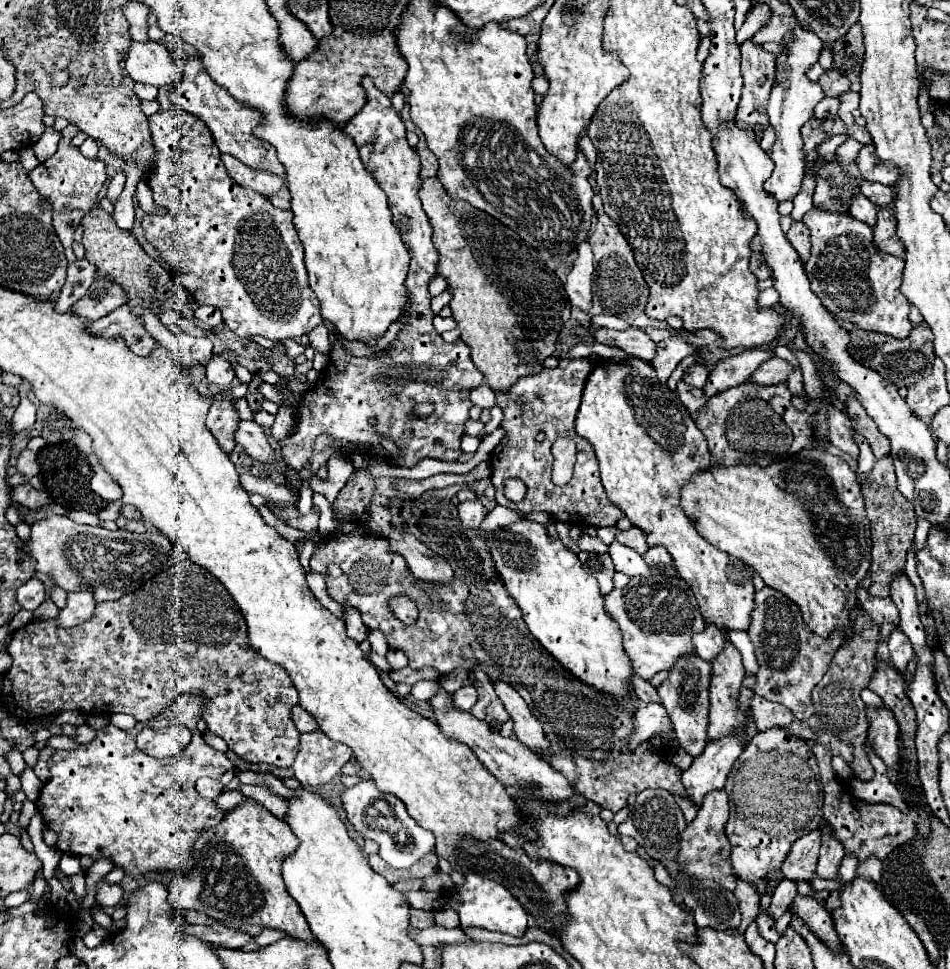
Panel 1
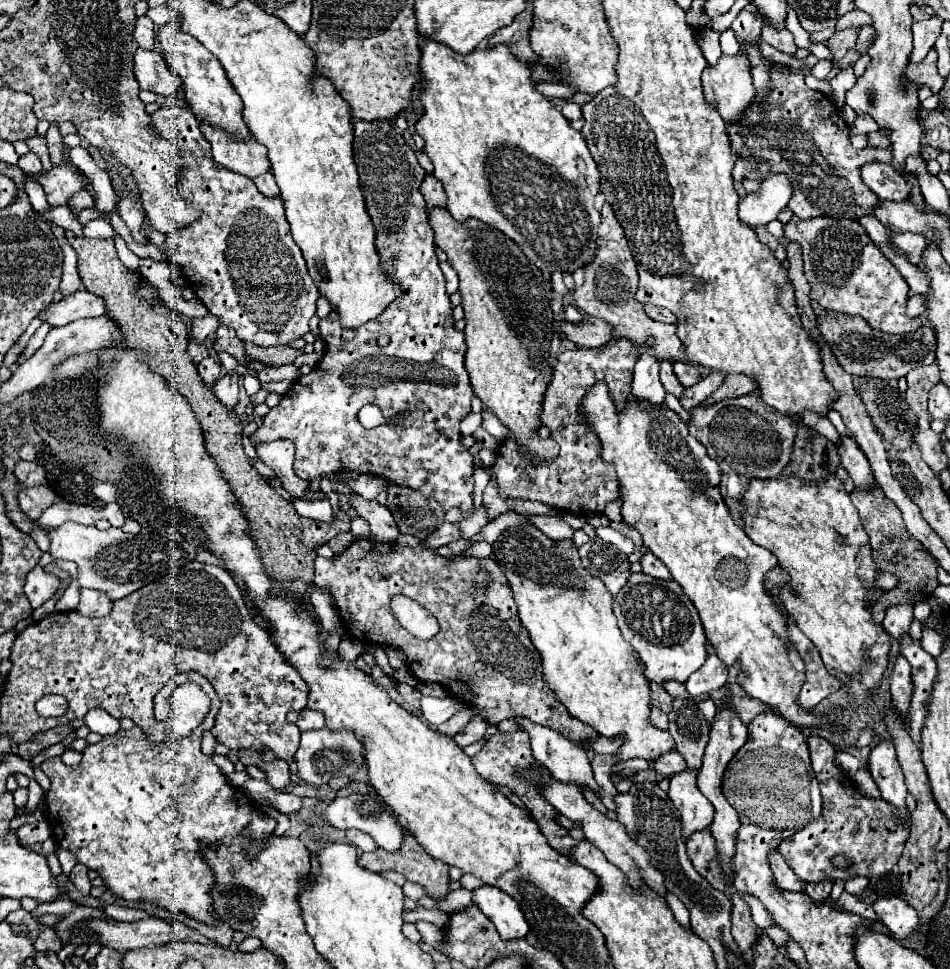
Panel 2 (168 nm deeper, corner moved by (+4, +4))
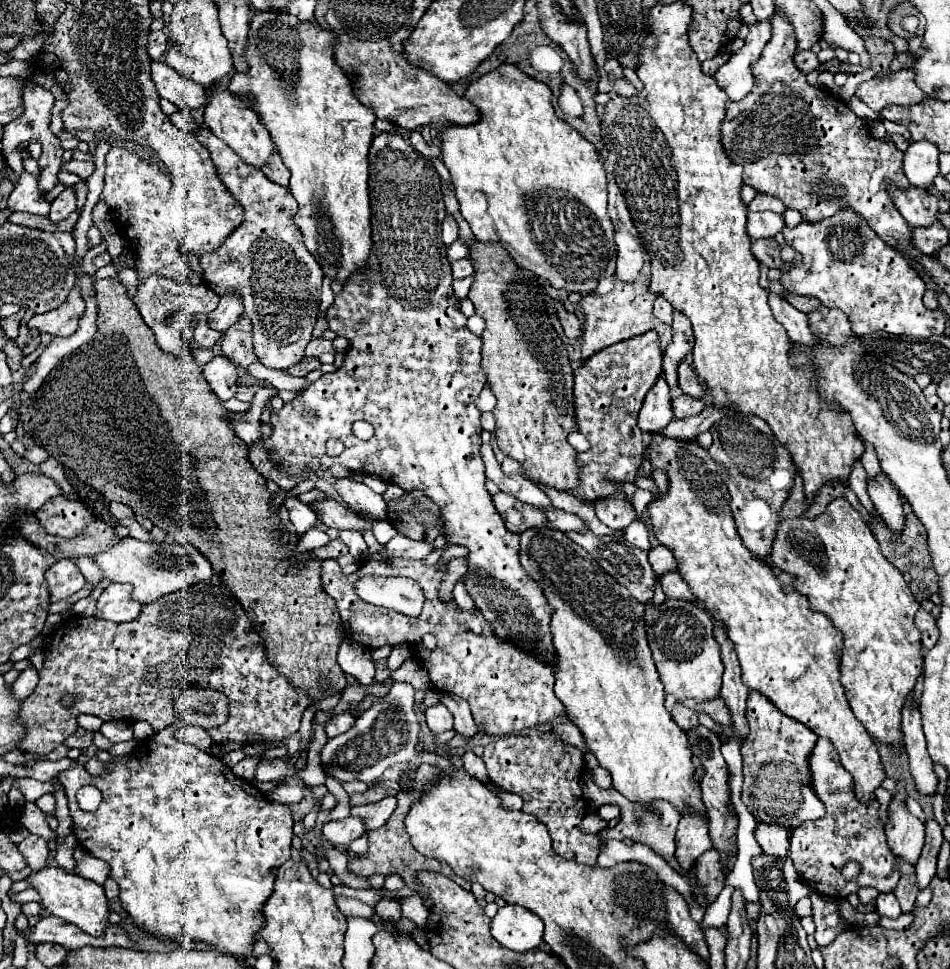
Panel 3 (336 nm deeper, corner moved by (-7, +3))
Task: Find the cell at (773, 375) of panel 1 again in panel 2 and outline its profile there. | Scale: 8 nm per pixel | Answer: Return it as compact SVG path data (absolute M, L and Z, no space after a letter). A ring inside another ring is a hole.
M729 373L721 385L721 389L717 389L707 401L703 403L715 403L721 401L725 397L739 397L745 393L751 393L757 389L757 381L745 373Z

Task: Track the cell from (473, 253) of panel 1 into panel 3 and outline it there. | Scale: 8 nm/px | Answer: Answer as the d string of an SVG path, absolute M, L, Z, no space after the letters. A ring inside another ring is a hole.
M476 242L470 250L474 272L474 284L468 298L472 300L476 314L486 320L486 330L482 334L482 368L486 372L488 384L498 398L494 416L496 416L496 442L502 454L514 458L522 464L524 478L534 484L544 484L562 492L578 488L578 452L568 444L568 434L576 430L574 414L574 374L570 368L568 352L562 340L556 336L550 318L544 310L544 290L538 286L538 280L530 276L528 270L522 270L516 262L510 262L506 250L494 244Z

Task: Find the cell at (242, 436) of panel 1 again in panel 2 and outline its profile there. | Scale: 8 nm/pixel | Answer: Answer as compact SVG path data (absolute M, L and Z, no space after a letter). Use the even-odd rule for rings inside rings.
M285 439L275 443L257 443L255 451L257 451L257 457L275 471L285 491L291 493L291 497L303 499L303 491L309 487L309 483L299 479L293 471L293 453L295 453L293 447L295 445L291 445L291 441Z

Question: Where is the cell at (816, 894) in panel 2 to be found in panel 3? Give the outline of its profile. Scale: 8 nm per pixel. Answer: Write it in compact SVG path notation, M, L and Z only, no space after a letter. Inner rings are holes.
M810 894L812 906L814 906L814 924L816 924L816 944L818 946L828 946L834 942L834 938L838 936L838 928L844 922L842 916L838 914L838 906L836 900L826 898L822 894Z

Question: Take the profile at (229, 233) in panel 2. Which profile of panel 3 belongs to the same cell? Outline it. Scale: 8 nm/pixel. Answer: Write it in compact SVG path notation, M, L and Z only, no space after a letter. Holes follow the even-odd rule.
M200 128L196 136L210 152L214 166L218 168L218 178L226 184L226 188L242 202L244 206L244 222L226 238L224 246L216 250L214 254L200 256L200 264L204 268L204 282L210 290L216 294L238 294L244 304L244 314L252 320L252 332L254 332L254 352L266 368L272 370L288 370L290 366L298 364L304 358L304 348L308 346L312 338L312 328L318 318L320 310L320 288L324 272L320 264L314 260L314 256L306 250L304 238L300 228L294 222L296 214L296 202L294 196L288 192L288 188L282 188L274 182L270 182L260 168L246 164L234 150L230 150L220 138L216 138L210 130Z

